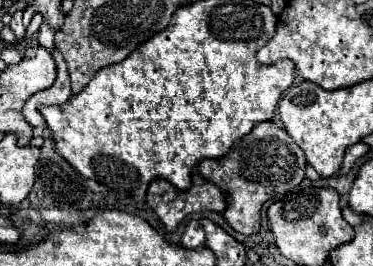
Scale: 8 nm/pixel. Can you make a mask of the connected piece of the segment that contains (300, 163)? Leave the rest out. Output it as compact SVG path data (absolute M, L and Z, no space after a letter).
M272 121L256 125L252 133L244 137L244 141L240 139L234 143L226 157L206 159L198 165L198 171L204 179L228 191L228 207L224 211L224 219L234 231L244 235L258 233L262 205L300 185L300 181L304 179L304 169L304 151L294 143L290 135L286 135L282 127L276 127Z

